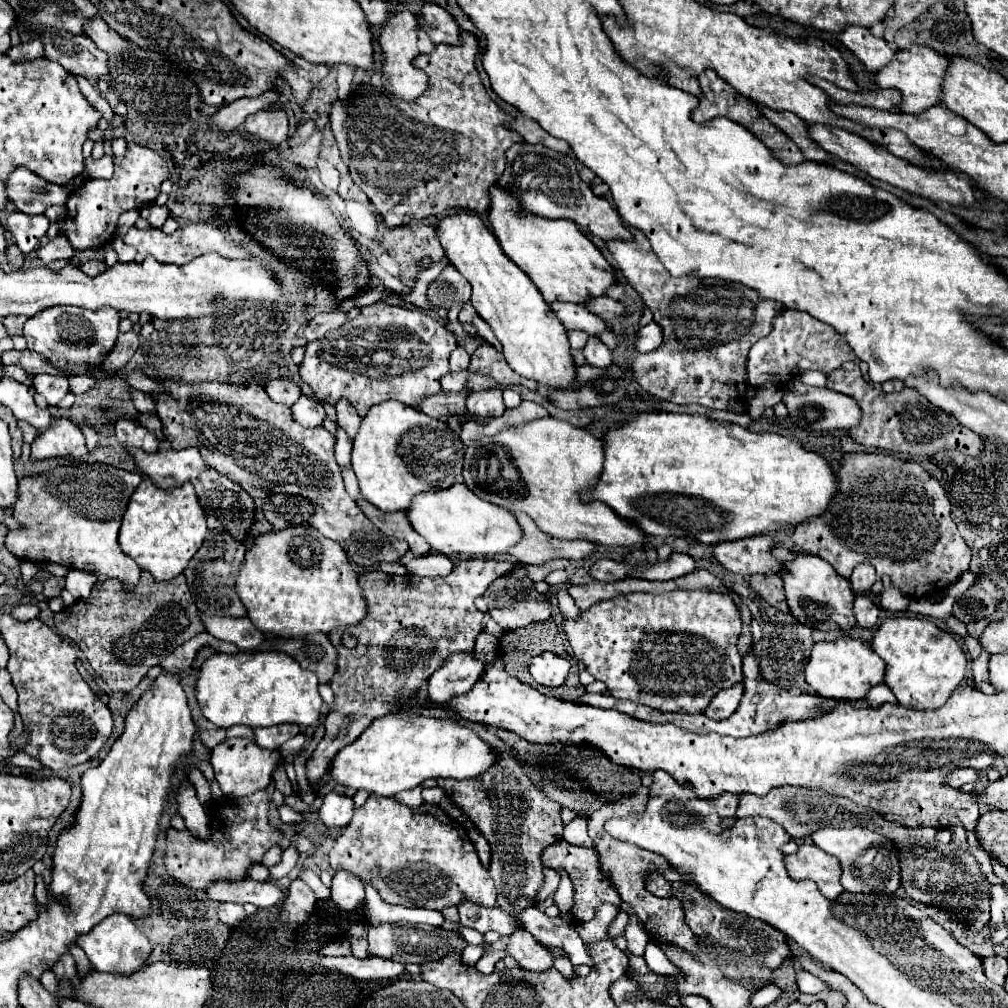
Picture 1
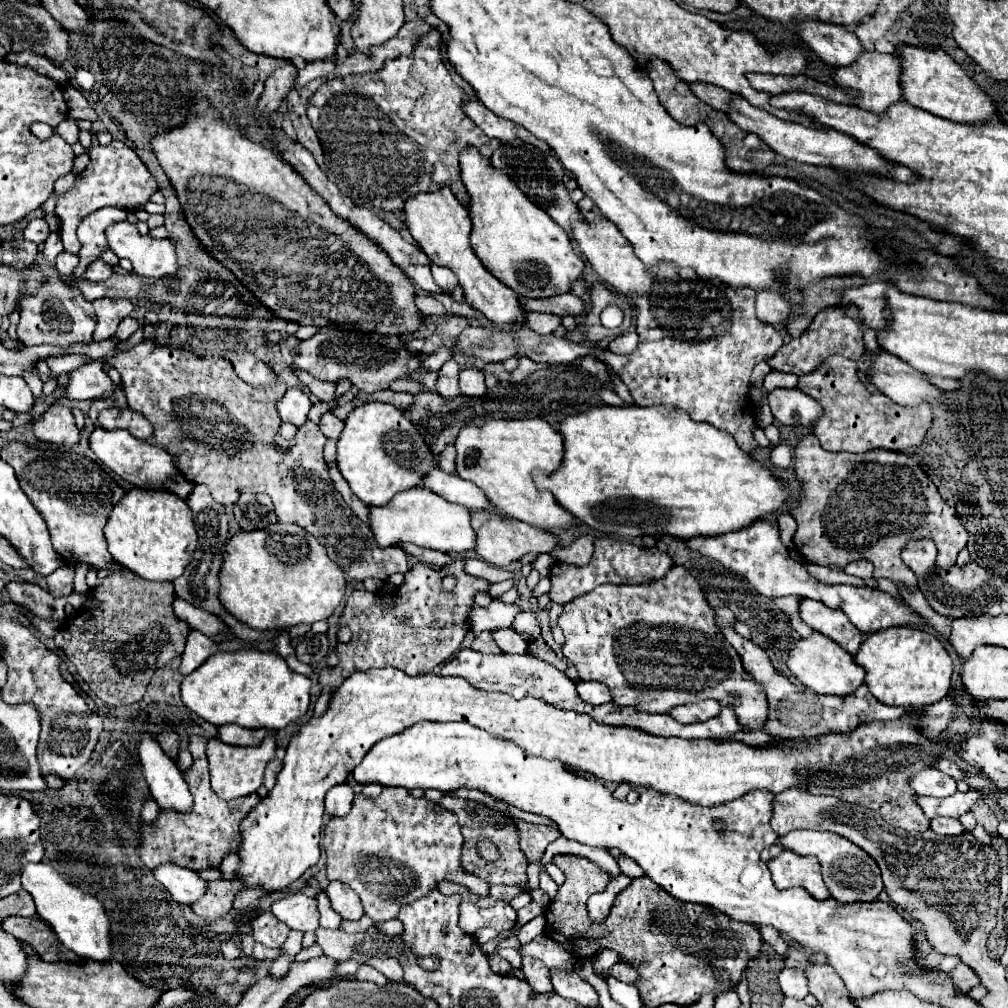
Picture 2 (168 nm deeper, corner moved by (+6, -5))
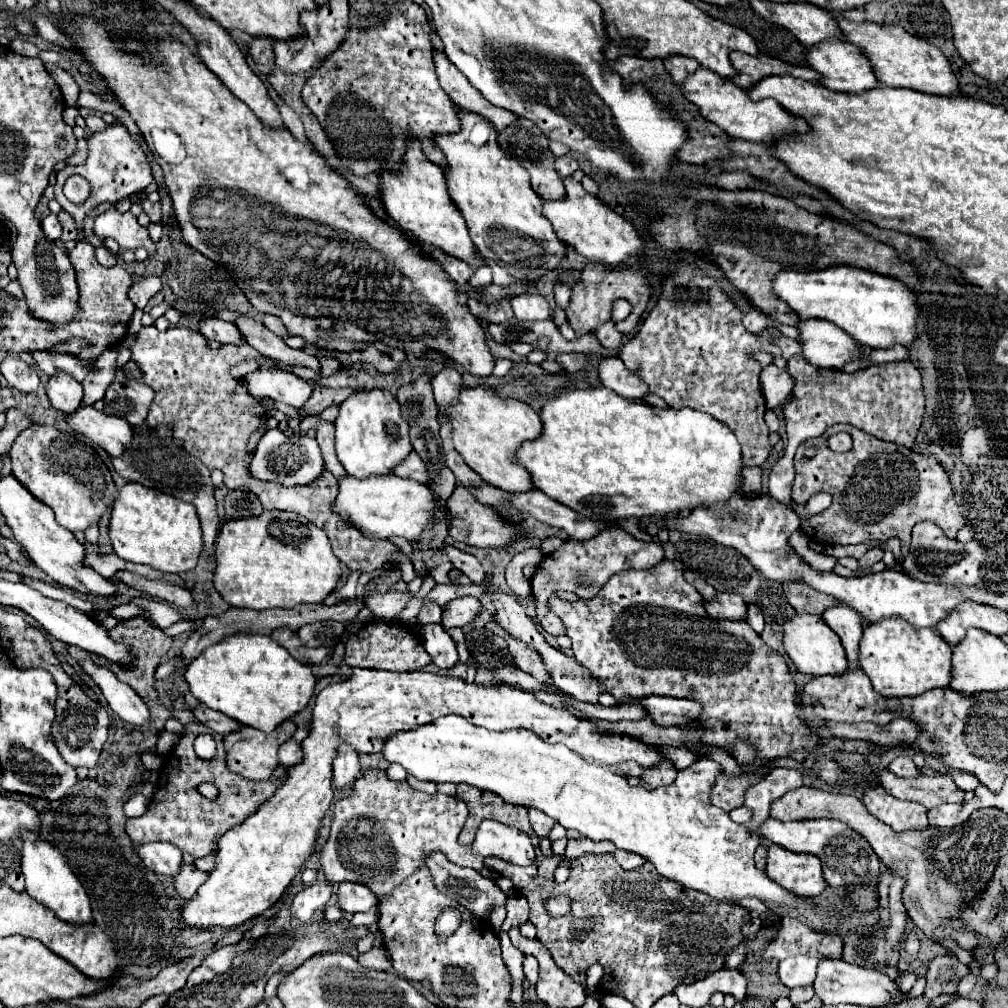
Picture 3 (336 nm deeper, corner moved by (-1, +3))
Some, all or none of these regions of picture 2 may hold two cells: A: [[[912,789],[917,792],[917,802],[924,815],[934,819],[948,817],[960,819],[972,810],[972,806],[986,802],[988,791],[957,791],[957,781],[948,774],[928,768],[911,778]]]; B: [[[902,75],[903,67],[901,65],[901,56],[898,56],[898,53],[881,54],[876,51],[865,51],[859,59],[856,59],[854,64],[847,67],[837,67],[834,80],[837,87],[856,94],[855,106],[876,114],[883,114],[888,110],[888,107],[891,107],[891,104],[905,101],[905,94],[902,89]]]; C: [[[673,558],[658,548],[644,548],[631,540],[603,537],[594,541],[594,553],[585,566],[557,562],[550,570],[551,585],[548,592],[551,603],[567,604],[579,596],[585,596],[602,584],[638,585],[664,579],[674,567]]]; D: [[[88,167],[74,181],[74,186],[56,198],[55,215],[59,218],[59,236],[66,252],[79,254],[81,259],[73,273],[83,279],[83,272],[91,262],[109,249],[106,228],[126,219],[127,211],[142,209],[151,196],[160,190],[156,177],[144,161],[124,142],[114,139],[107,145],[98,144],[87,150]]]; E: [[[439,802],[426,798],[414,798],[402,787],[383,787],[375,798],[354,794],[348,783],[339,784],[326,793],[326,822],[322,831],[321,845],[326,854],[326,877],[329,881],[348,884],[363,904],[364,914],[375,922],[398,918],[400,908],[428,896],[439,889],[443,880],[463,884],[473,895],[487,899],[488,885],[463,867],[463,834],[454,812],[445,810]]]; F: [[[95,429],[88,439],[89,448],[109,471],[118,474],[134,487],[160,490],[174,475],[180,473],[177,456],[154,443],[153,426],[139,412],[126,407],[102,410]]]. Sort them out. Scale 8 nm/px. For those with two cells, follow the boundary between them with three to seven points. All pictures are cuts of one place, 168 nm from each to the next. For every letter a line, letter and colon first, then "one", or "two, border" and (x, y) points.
A: two, border (957, 791), (943, 797), (917, 795)
B: one
C: one
D: two, border (126, 211), (107, 206), (85, 217), (76, 231), (81, 244), (79, 253)
E: two, border (355, 795), (352, 798), (350, 810), (346, 815), (329, 816), (327, 818)
F: two, border (96, 426), (109, 430), (122, 428), (142, 441), (153, 442)

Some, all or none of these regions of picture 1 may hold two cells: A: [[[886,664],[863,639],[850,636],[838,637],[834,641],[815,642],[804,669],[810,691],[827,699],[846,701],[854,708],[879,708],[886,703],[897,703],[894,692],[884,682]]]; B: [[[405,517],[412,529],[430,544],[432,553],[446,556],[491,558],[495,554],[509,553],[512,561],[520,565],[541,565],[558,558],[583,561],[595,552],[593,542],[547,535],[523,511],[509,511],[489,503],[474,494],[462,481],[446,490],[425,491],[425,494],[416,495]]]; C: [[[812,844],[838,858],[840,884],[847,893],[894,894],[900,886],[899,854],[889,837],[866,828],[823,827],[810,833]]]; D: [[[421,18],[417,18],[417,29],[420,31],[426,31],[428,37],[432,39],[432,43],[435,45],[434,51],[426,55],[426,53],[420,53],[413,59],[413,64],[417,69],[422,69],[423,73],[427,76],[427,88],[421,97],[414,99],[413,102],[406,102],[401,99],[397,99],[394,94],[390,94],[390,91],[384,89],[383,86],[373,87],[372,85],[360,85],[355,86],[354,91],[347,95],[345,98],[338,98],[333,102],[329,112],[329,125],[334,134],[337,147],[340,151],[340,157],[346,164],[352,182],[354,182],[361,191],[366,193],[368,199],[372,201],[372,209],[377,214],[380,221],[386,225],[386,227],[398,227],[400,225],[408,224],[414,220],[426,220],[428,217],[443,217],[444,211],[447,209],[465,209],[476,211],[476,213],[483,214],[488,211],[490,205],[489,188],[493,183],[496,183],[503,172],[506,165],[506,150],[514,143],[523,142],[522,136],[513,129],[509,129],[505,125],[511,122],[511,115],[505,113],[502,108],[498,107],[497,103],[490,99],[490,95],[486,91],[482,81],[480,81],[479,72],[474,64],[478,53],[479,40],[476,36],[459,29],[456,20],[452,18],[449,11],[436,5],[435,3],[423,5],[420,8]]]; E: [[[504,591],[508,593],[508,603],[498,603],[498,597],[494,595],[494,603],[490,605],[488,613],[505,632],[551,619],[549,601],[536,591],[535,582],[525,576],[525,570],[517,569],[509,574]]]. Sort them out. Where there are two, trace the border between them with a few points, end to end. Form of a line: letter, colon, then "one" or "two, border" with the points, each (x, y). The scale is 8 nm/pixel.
A: two, border (883, 682), (873, 685), (863, 697), (846, 701)
B: two, border (508, 512), (521, 529), (519, 541), (511, 546), (508, 552)
C: one
D: two, border (460, 29), (458, 36), (460, 39), (457, 44), (441, 43), (435, 45)
E: one

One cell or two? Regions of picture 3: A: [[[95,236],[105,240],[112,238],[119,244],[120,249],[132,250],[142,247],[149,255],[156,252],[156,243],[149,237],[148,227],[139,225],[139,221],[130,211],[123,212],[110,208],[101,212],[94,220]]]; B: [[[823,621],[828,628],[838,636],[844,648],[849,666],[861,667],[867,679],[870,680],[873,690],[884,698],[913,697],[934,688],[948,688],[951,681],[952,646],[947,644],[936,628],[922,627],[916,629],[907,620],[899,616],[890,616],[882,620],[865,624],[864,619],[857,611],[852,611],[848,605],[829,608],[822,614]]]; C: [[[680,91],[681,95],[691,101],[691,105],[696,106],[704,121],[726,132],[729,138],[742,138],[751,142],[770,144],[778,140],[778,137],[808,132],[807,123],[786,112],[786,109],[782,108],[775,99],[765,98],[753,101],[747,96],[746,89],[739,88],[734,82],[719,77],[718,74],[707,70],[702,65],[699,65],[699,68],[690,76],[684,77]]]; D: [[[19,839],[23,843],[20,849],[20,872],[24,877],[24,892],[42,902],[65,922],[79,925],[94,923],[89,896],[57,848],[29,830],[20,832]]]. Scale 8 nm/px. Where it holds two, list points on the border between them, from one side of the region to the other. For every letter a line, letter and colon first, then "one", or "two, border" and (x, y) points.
A: one
B: two, border (865, 624), (859, 640), (857, 665)
C: one
D: one

